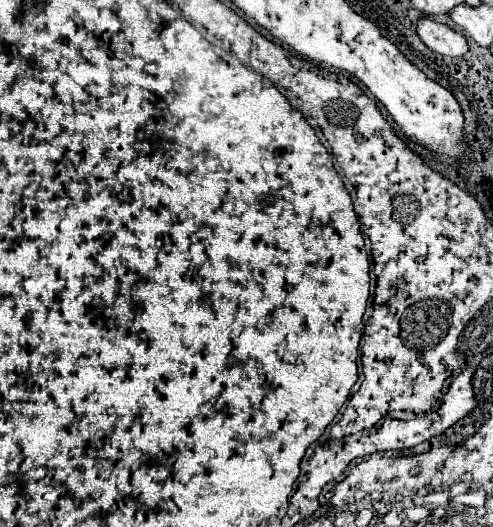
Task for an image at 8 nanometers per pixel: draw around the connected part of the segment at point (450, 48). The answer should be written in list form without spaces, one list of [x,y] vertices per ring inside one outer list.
[[[420,18],[418,20],[418,36],[420,40],[436,54],[458,58],[468,52],[468,44],[464,34],[452,30],[446,24],[434,22],[430,18]]]

